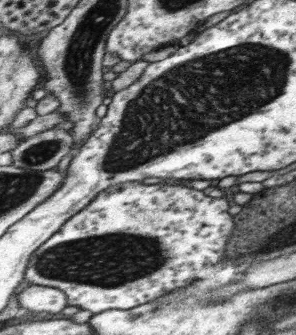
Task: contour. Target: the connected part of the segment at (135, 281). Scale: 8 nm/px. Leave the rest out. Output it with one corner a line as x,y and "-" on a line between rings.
140,181
114,185
104,189
86,208
68,220
58,233
43,242
27,265
24,281
63,290
68,305
90,310
94,314
146,305
172,290
204,278
209,274
209,267
222,260
228,238
234,232
234,220
228,209
225,198
213,198
188,186
142,184

